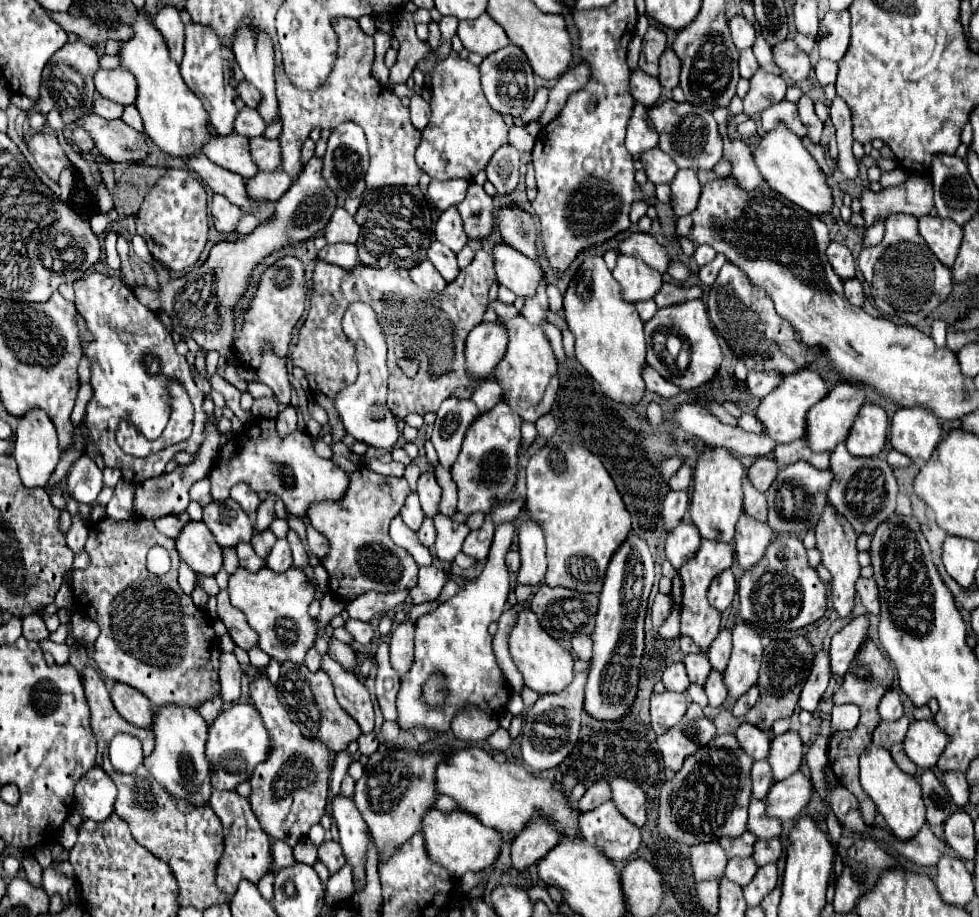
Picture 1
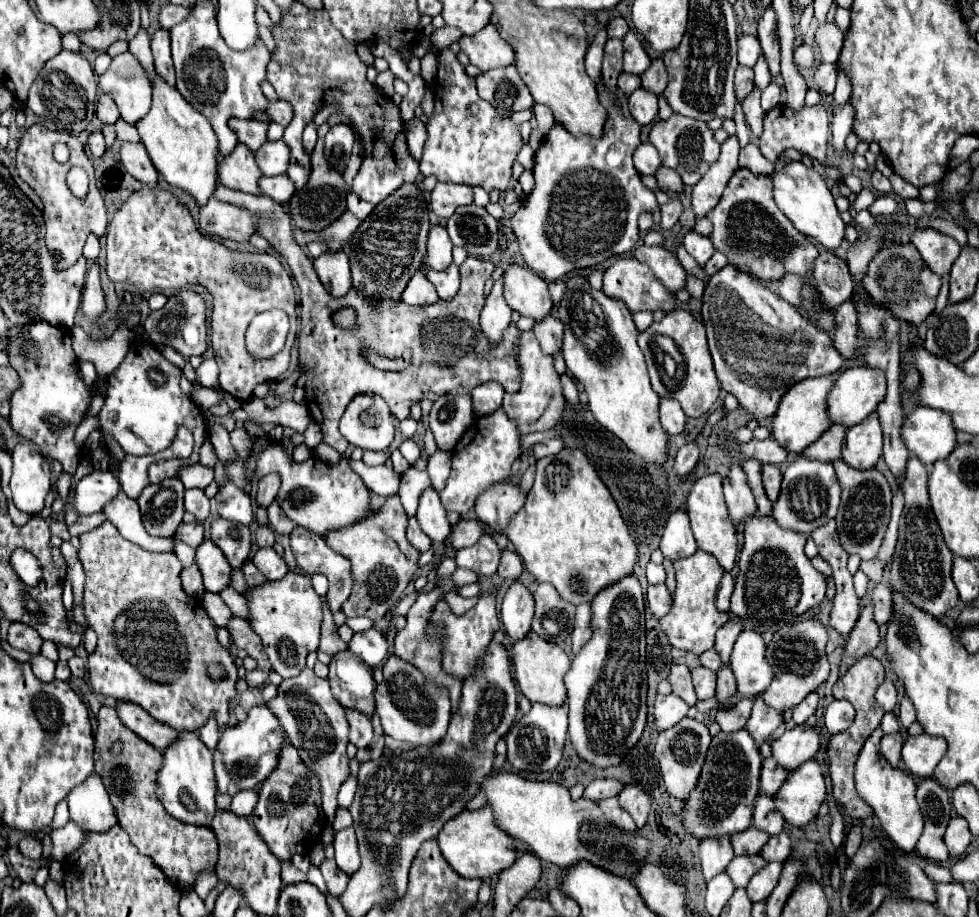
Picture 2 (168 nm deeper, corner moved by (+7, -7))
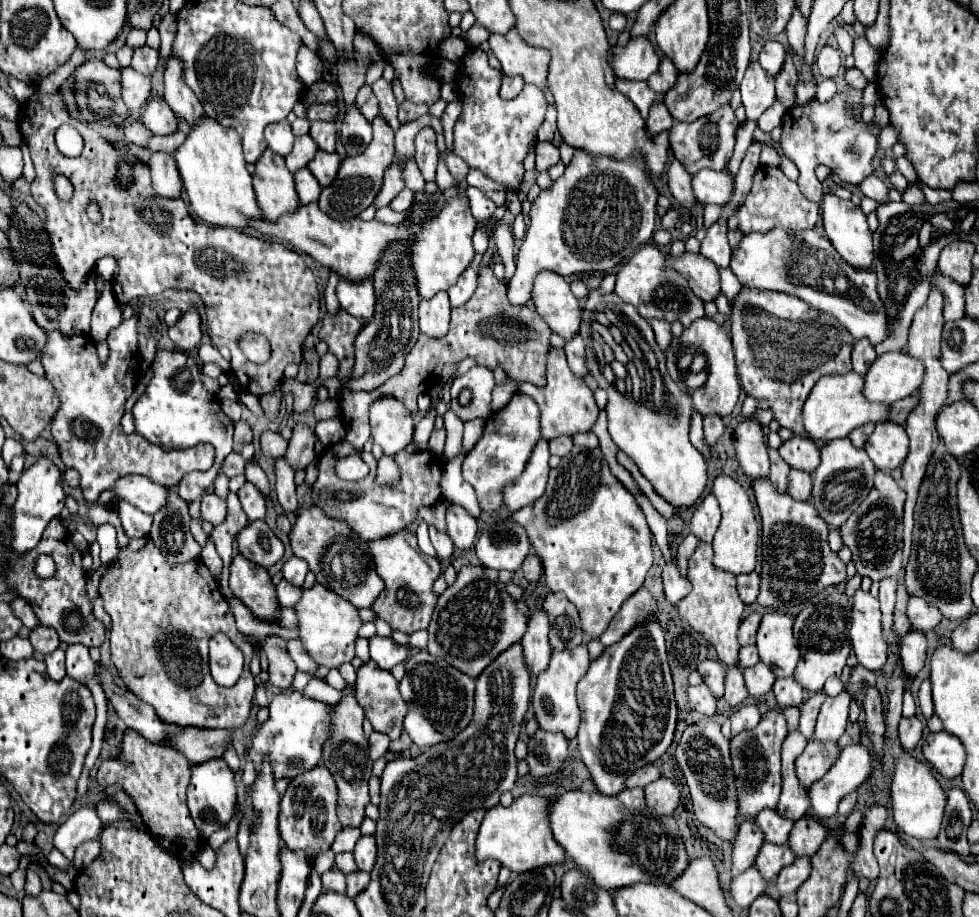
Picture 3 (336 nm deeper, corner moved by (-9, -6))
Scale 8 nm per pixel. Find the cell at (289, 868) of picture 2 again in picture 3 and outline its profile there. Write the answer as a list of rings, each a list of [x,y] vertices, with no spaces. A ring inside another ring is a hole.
[[[328,871],[322,875],[322,885],[328,891],[336,891],[336,893],[344,893],[346,891],[346,877],[340,871]]]

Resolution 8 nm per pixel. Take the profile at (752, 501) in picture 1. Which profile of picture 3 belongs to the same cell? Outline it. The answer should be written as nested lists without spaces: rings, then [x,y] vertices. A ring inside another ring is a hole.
[[[768,449],[768,453],[770,453],[770,475],[768,475],[768,479],[776,485],[776,489],[780,493],[784,493],[786,485],[788,485],[790,467],[784,459],[780,459],[780,453],[776,449]]]

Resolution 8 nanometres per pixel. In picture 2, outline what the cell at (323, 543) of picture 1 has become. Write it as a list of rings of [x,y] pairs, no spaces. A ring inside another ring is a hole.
[[[296,526],[290,534],[290,546],[296,556],[298,566],[308,574],[324,574],[330,582],[328,588],[328,606],[332,614],[336,614],[342,606],[342,602],[350,596],[352,578],[350,578],[350,562],[326,546],[322,536],[316,536],[314,532]]]

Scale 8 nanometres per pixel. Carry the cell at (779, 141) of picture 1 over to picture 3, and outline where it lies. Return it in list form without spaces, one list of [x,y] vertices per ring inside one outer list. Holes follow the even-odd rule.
[[[826,193],[822,199],[822,219],[824,219],[824,231],[834,249],[840,253],[840,257],[856,267],[870,271],[872,261],[874,261],[874,243],[872,243],[872,231],[868,229],[866,215],[862,213],[860,207],[856,207],[850,199],[840,199],[832,193]]]

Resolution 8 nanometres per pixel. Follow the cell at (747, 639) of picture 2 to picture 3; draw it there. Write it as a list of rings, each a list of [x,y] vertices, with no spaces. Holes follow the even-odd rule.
[[[766,613],[758,629],[756,645],[760,651],[760,661],[770,665],[778,679],[792,675],[800,659],[800,649],[796,647],[792,625],[792,615]]]

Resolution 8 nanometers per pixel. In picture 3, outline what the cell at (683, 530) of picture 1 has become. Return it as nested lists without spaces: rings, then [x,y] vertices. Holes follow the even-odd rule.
[[[710,493],[704,497],[704,501],[696,507],[692,521],[690,521],[690,531],[704,543],[712,543],[714,533],[720,523],[720,507],[716,497]]]

